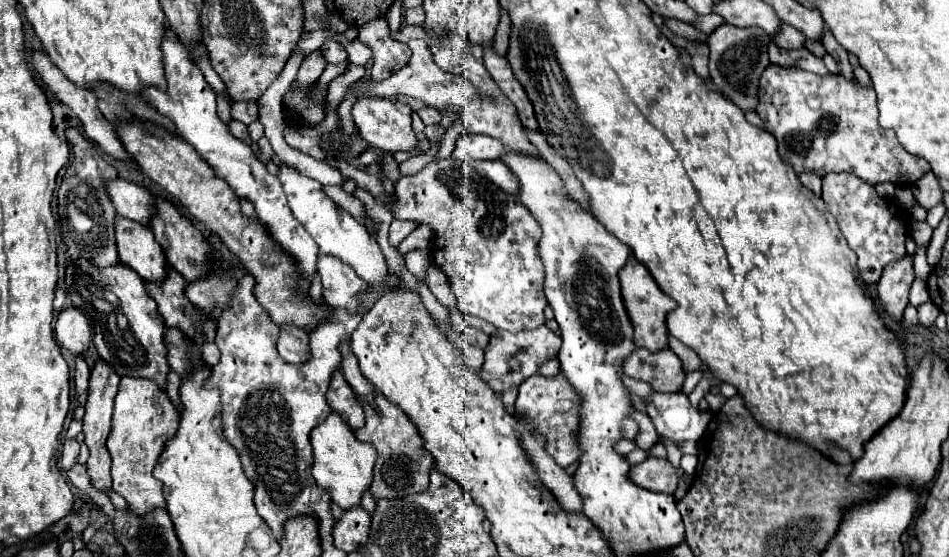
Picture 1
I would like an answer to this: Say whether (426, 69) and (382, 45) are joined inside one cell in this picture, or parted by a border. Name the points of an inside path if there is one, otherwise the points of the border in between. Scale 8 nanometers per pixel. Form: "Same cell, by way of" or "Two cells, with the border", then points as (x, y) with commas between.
Two cells, with the border (368, 77), (373, 83), (377, 83), (377, 81), (388, 79), (391, 75), (405, 67), (412, 55), (408, 44)

